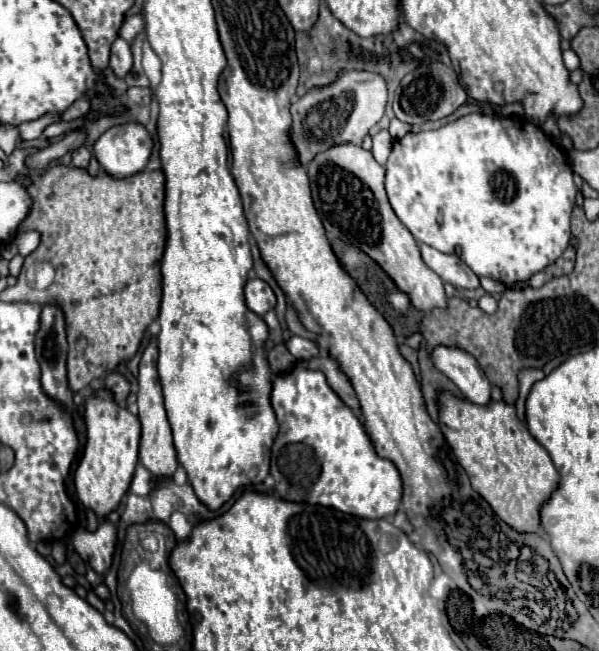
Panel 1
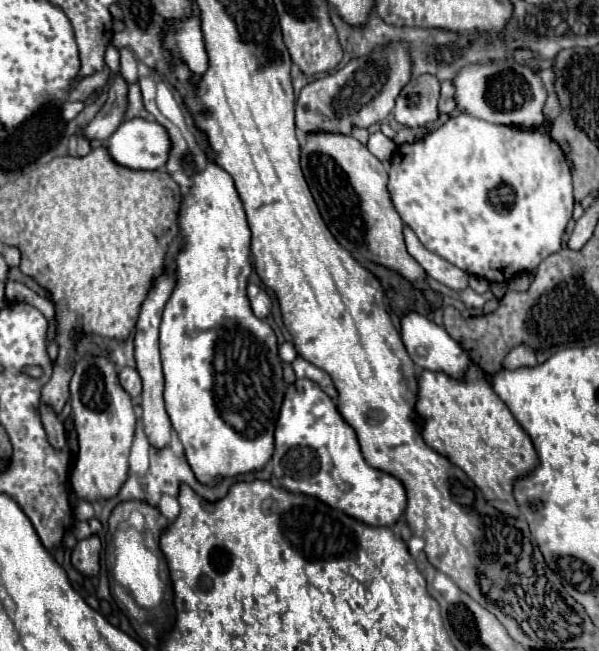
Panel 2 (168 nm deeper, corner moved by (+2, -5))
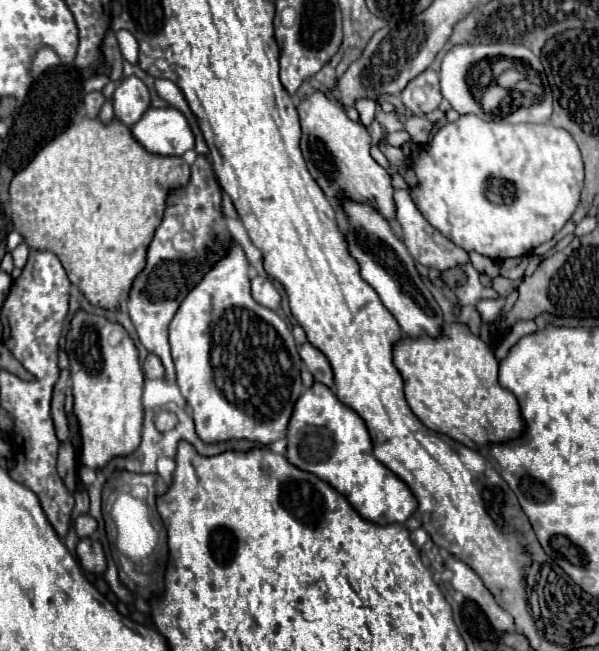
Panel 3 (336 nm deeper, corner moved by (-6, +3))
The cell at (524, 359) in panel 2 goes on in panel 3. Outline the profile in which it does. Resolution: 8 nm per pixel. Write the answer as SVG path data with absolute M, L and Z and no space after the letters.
M531 320L531 322L517 322L511 330L509 330L509 334L505 334L505 338L501 340L501 344L499 344L499 348L495 350L495 356L499 358L499 360L503 360L509 352L511 352L511 348L523 338L523 336L529 336L529 334L533 334L533 332L537 332L537 324Z

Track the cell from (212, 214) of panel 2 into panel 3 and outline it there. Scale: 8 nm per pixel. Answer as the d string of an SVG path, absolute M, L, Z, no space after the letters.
M233 240L227 256L213 264L201 282L185 296L169 324L169 342L177 368L177 386L191 408L197 436L201 436L205 444L243 438L261 446L269 446L271 442L285 438L293 406L303 392L299 378L301 358L287 324L277 316L277 312L253 300L249 284L249 260L239 242Z

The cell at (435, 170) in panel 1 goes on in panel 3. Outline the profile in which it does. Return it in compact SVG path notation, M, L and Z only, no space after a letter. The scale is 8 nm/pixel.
M463 114L463 116L459 116L459 120L447 122L443 128L439 128L435 132L429 148L425 144L419 150L419 154L413 158L411 170L417 176L417 186L409 186L409 196L413 198L413 202L417 204L417 210L425 216L425 220L433 228L437 228L445 238L449 238L453 244L463 248L465 252L479 252L479 254L483 254L495 262L503 262L507 258L527 256L537 246L549 242L567 224L567 220L571 220L571 216L579 204L579 194L583 188L583 162L581 162L579 148L577 148L575 140L569 136L569 132L565 132L563 128L555 128L551 124L509 124L503 120L487 122L475 114Z

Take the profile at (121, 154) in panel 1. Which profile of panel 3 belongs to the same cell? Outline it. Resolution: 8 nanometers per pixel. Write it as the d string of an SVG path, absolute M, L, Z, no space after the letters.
M149 108L131 132L147 152L159 156L183 156L195 146L185 116L175 108Z

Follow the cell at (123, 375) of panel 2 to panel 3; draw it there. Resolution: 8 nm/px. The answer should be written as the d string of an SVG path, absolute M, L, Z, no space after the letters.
M149 354L145 358L145 362L141 364L141 368L145 372L145 378L149 378L149 380L161 380L163 378L163 366L155 354Z

